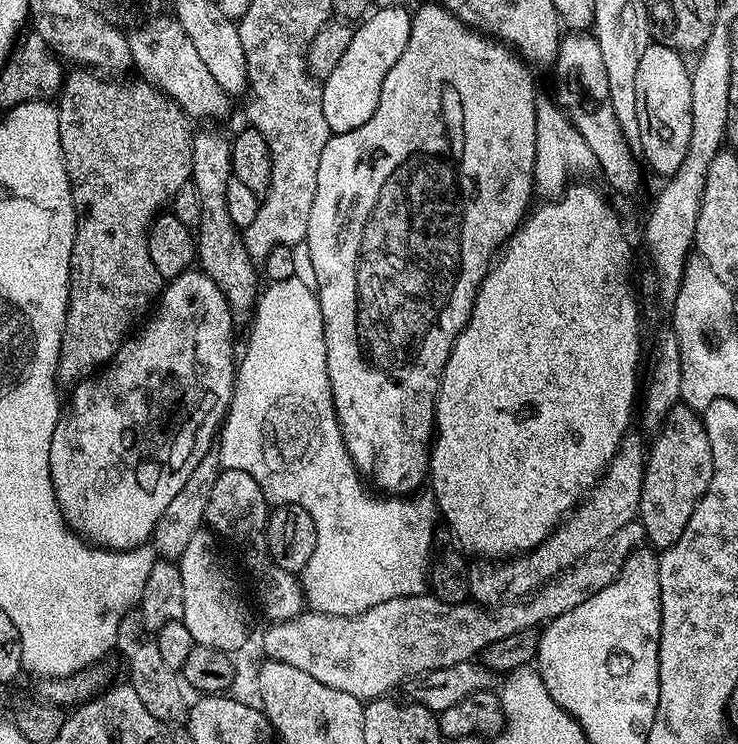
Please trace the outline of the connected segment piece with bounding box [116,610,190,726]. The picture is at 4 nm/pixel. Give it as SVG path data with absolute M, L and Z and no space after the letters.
M130 611L122 618L122 622L118 626L116 648L128 659L126 680L132 685L134 694L138 694L138 698L142 698L142 706L146 706L146 710L150 710L150 714L154 714L154 718L167 720L169 724L177 726L183 725L188 719L190 707L190 699L188 700L187 696L190 692L188 683L177 669L171 668L162 659L156 637L144 625L139 611Z

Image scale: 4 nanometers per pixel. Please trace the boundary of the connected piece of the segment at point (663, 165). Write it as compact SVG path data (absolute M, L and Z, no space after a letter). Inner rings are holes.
M653 42L649 44L642 62L638 62L638 79L634 90L638 94L638 126L640 127L639 151L644 151L648 164L660 178L673 176L686 158L690 146L690 75L685 57L674 48Z

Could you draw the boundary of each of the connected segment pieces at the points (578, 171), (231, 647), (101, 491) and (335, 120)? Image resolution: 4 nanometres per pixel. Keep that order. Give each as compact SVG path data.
M541 99L536 105L536 141L534 142L534 168L532 182L541 197L555 198L577 178L588 178L598 165L594 150L586 146L586 138L578 134L567 111L550 101Z
M198 531L180 555L178 563L184 595L183 622L186 630L190 630L193 644L214 646L214 650L236 654L248 640L248 620L244 617L244 604L236 593L236 584L228 577L212 540L214 536L211 531Z
M189 270L181 276L175 276L174 279L167 281L158 297L158 307L148 318L149 320L145 322L144 329L140 333L137 331L135 334L129 335L121 344L115 356L112 357L107 370L81 379L71 389L71 392L73 391L72 405L69 408L67 405L60 421L56 423L54 438L50 442L50 474L62 514L73 532L79 532L81 536L100 548L127 550L147 545L153 539L158 526L158 518L162 518L162 514L166 514L166 506L170 506L171 500L178 495L178 490L182 490L182 486L186 486L186 478L190 478L190 474L194 474L194 466L198 466L198 462L206 453L213 451L214 441L218 436L218 420L212 417L212 411L215 410L216 404L208 397L208 388L214 395L221 396L221 401L227 402L232 399L232 385L238 367L238 348L236 352L235 344L235 330L237 331L237 329L234 327L228 299L211 278L204 275L203 271Z
M402 5L376 8L355 25L350 46L346 46L346 54L342 54L338 66L334 66L334 70L330 70L330 74L322 82L322 114L326 117L329 133L341 136L350 130L358 130L362 122L370 122L374 110L378 110L382 82L386 82L386 74L390 74L394 62L402 58L402 50L406 50L406 42L410 42L411 25L412 12Z

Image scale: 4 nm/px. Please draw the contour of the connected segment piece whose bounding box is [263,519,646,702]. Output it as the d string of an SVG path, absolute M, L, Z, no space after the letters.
M639 519L622 526L615 534L610 534L602 546L594 546L586 558L582 558L572 568L567 568L560 575L549 580L538 592L531 596L514 600L499 606L477 606L472 602L463 604L447 604L431 594L419 596L403 596L390 598L390 602L382 602L361 616L327 616L325 612L305 610L293 620L277 620L269 623L264 632L264 656L269 660L286 662L290 666L298 666L298 670L306 670L310 678L318 678L318 682L326 682L326 686L334 686L334 690L346 690L346 694L354 694L354 698L375 700L383 697L391 688L403 685L412 676L421 676L430 670L442 670L442 666L454 666L454 662L466 662L479 657L486 646L498 642L498 638L506 638L506 634L514 634L527 628L539 629L548 621L566 614L566 610L574 610L574 606L582 606L586 598L594 598L598 590L610 586L614 578L622 570L626 558L645 543L644 527Z

